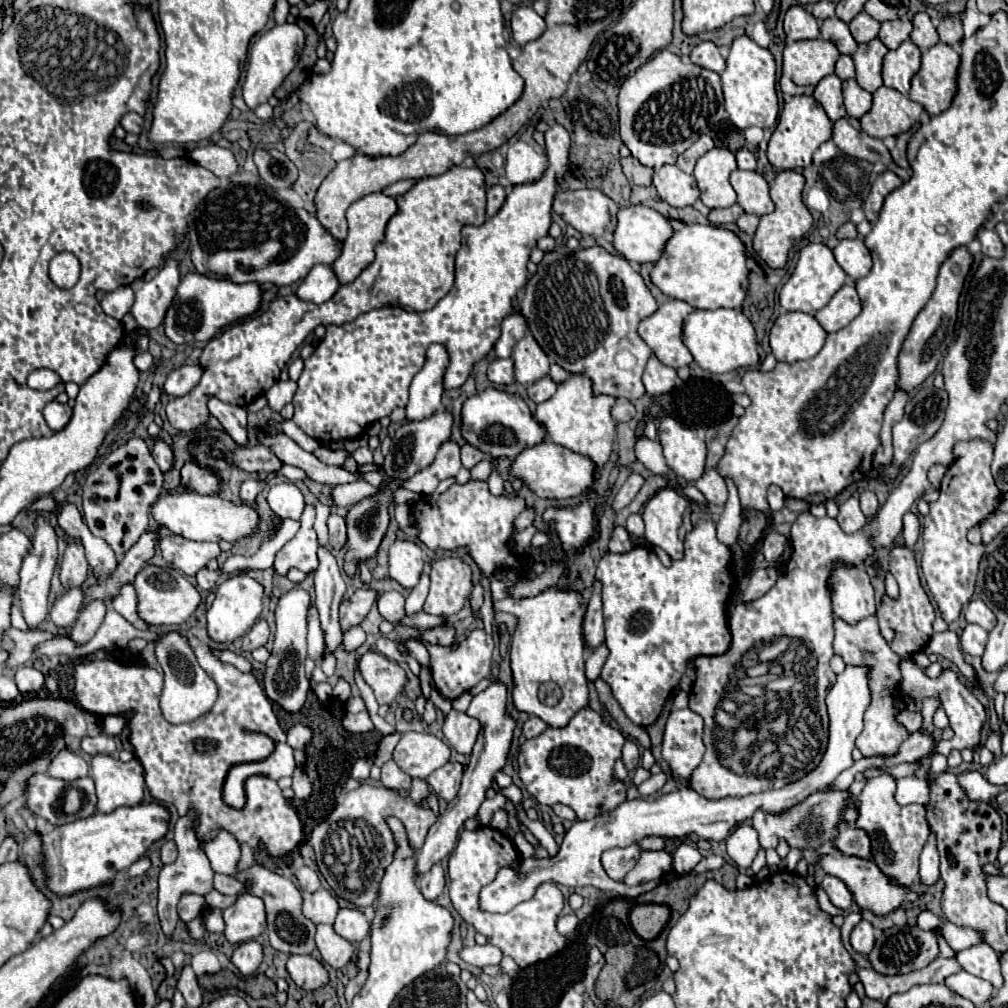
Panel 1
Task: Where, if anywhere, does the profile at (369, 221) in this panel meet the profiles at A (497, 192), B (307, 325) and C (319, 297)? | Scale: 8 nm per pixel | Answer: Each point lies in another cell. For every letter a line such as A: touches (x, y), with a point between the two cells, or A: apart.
A: apart
B: touches (375, 245)
C: touches (335, 275)

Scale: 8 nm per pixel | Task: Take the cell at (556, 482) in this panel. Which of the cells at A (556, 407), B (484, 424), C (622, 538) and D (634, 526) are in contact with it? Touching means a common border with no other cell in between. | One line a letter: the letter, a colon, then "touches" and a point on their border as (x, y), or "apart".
A: touches (575, 453)
B: touches (527, 446)
C: apart
D: apart

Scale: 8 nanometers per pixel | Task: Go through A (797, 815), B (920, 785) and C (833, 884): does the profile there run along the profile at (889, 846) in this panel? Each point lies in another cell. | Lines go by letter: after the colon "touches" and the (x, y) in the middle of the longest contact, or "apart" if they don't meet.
A: touches (856, 810)
B: touches (899, 803)
C: apart

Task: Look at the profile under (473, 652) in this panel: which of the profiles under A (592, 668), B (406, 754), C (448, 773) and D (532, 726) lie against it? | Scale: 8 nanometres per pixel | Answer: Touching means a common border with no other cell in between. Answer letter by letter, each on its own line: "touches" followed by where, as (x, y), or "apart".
A: apart
B: apart
C: apart
D: apart

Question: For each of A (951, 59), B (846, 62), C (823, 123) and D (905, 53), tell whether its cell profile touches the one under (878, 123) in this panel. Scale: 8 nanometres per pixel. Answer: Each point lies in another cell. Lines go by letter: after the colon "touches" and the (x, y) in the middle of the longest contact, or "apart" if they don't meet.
A: touches (917, 103)
B: apart
C: apart
D: touches (895, 89)

